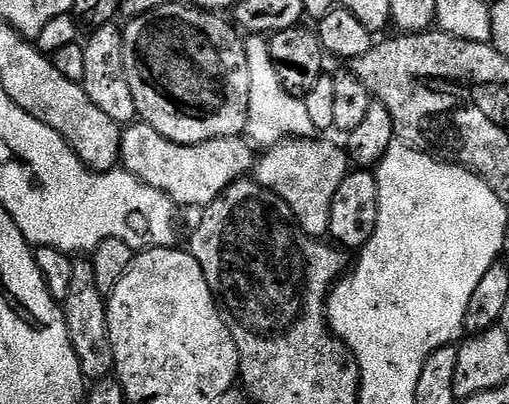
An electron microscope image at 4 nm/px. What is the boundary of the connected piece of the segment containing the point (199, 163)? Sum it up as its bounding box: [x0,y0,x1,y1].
[120,120,256,208]

